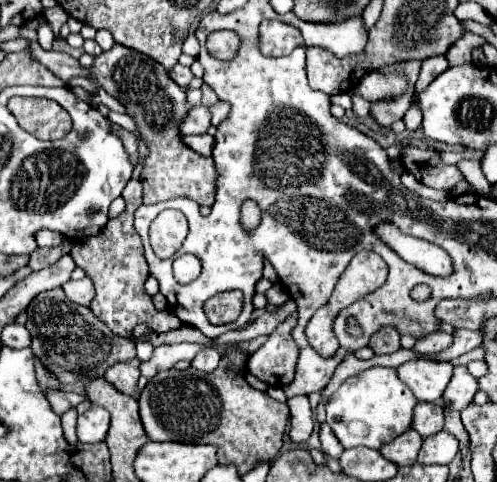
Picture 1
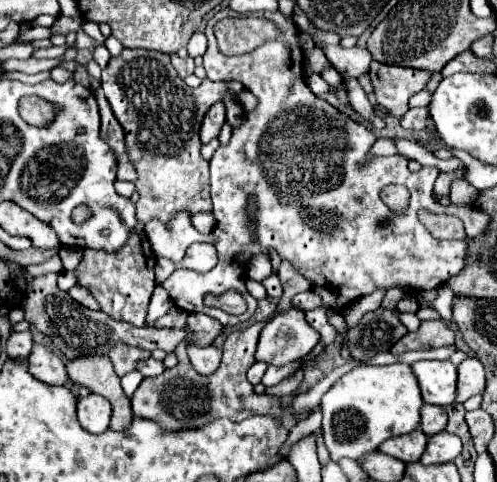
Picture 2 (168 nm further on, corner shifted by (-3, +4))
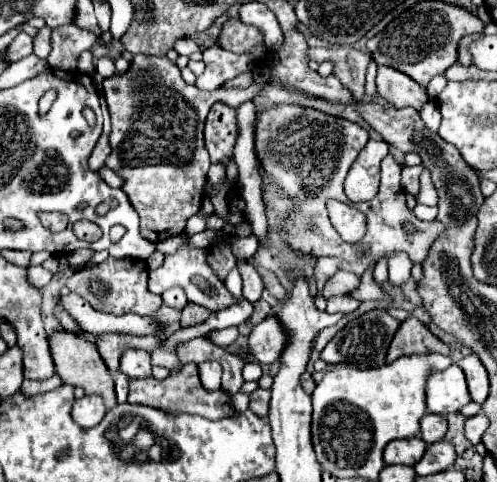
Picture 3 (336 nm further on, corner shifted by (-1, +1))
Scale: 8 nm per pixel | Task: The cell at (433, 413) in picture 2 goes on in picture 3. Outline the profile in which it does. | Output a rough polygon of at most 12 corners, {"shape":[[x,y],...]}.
{"shape":[[427,412],[421,418],[421,440],[443,440],[445,416]]}

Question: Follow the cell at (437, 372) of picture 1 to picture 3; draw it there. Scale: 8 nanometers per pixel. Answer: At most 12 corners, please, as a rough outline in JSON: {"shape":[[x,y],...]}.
{"shape":[[459,366],[427,376],[427,410],[459,412],[471,402]]}

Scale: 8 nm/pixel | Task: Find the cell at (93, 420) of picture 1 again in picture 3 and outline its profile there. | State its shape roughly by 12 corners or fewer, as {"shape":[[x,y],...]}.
{"shape":[[99,396],[75,400],[71,416],[81,428],[97,426],[107,408]]}

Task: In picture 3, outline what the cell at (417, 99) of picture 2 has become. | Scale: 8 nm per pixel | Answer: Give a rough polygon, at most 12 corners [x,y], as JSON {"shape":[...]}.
{"shape":[[444,75],[436,76],[426,87],[431,98],[437,98],[446,84]]}

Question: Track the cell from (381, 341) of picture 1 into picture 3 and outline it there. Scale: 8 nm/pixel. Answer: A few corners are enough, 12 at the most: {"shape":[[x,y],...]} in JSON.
{"shape":[[387,310],[351,320],[325,346],[329,364],[385,364],[399,320]]}

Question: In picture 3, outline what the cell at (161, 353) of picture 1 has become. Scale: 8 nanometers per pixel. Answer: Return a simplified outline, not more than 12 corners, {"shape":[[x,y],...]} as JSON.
{"shape":[[125,350],[121,368],[129,378],[151,376],[151,356]]}

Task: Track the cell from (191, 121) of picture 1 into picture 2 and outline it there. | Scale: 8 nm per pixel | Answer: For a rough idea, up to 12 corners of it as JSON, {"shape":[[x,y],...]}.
{"shape":[[219,101],[207,111],[201,141],[209,143],[225,125],[225,105]]}

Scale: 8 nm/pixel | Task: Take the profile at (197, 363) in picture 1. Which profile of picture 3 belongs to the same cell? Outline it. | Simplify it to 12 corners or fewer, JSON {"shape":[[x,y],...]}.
{"shape":[[201,362],[199,376],[207,390],[221,386],[221,366]]}

